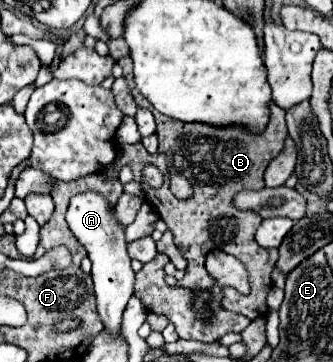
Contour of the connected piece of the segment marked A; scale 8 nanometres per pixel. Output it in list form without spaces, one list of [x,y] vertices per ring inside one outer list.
[[[91,190],[75,194],[69,200],[67,224],[73,236],[79,240],[79,244],[87,250],[87,258],[93,264],[91,278],[95,284],[97,312],[103,320],[103,326],[115,334],[121,328],[121,316],[129,298],[133,296],[133,284],[135,284],[135,272],[131,268],[131,258],[127,254],[125,226],[117,222],[113,204],[105,196]]]

